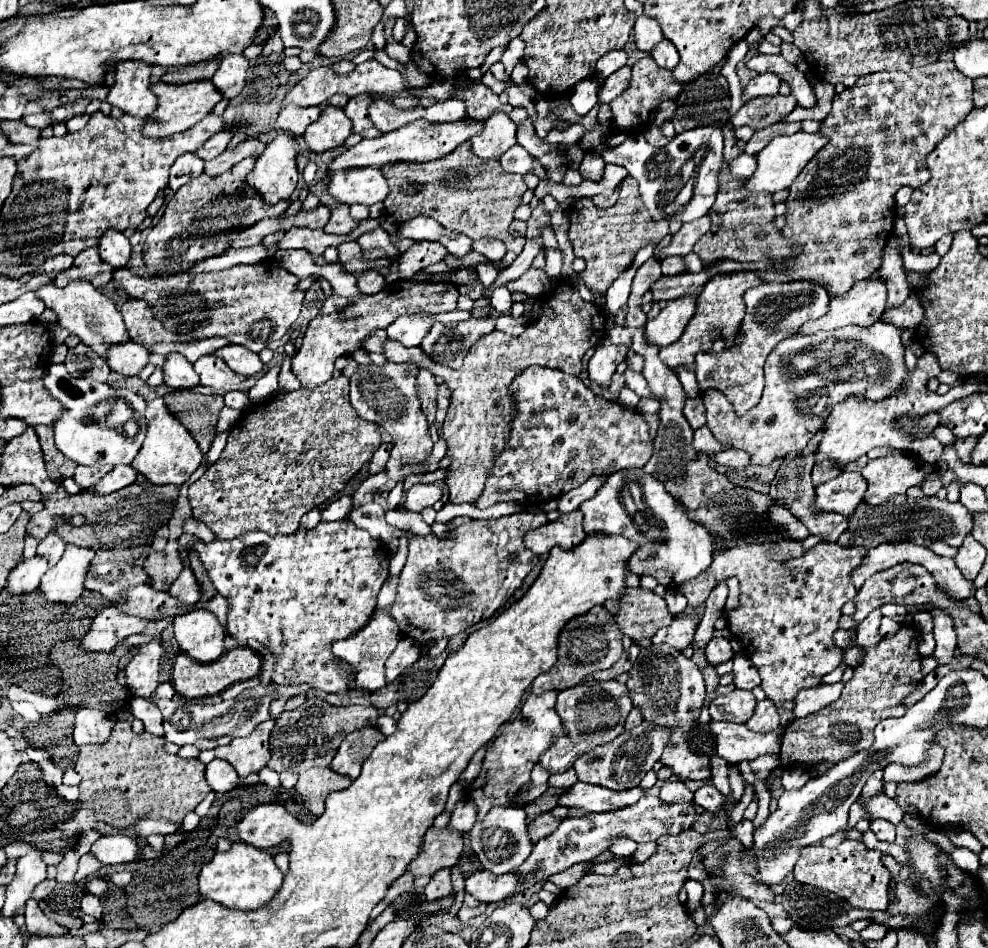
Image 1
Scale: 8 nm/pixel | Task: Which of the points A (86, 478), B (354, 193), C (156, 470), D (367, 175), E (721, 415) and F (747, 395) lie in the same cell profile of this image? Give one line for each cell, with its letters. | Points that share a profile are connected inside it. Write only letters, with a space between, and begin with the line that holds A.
A
B D
C
E
F

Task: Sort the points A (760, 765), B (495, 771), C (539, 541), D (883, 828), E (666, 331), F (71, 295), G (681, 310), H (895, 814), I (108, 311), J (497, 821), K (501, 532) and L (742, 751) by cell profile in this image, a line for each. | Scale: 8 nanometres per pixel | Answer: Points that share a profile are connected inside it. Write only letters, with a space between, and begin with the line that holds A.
A
B
C
D
E G
F I
H
J
K
L

